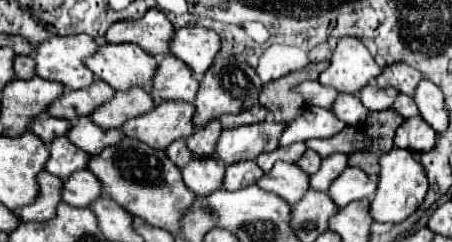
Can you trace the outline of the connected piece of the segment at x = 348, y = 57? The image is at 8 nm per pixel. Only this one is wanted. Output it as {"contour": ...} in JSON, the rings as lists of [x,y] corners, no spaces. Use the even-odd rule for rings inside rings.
{"contour":[[[340,38],[330,58],[330,66],[320,74],[320,84],[338,92],[354,94],[362,86],[380,74],[380,66],[374,62],[368,48],[356,38]]]}

